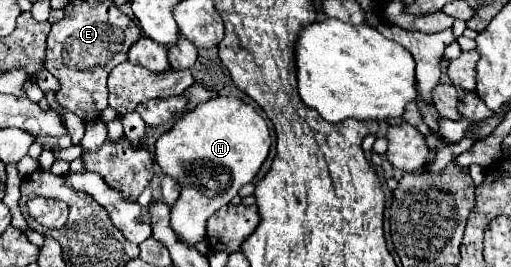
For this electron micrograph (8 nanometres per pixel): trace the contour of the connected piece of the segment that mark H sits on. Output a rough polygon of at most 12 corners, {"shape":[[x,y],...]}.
{"shape":[[233,96],[185,112],[155,142],[181,184],[171,228],[187,244],[271,148]]}

